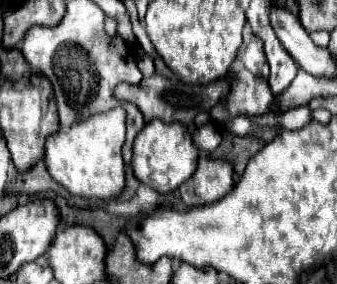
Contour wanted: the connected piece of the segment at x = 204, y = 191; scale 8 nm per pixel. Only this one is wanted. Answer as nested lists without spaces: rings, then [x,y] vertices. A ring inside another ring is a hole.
[[[207,155],[199,157],[195,173],[179,187],[181,201],[187,207],[209,205],[219,201],[235,185],[233,165],[225,159],[211,159]]]

